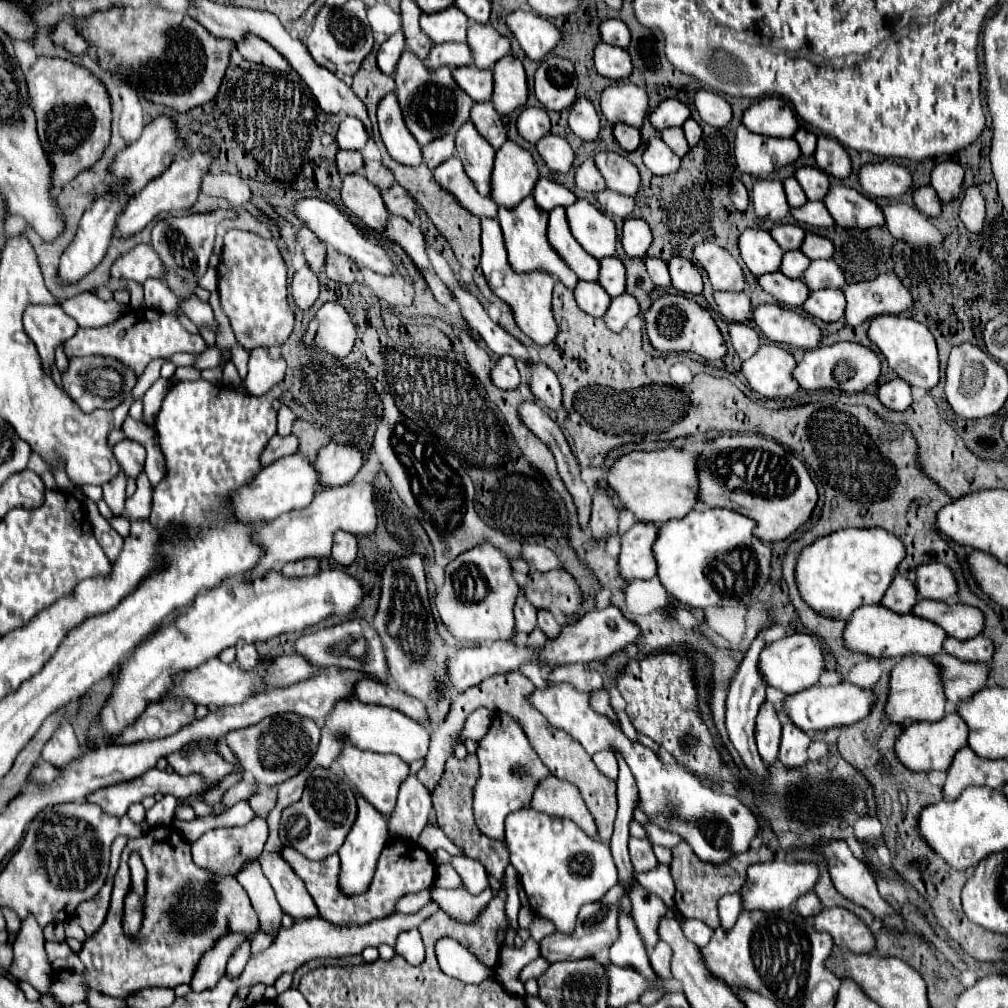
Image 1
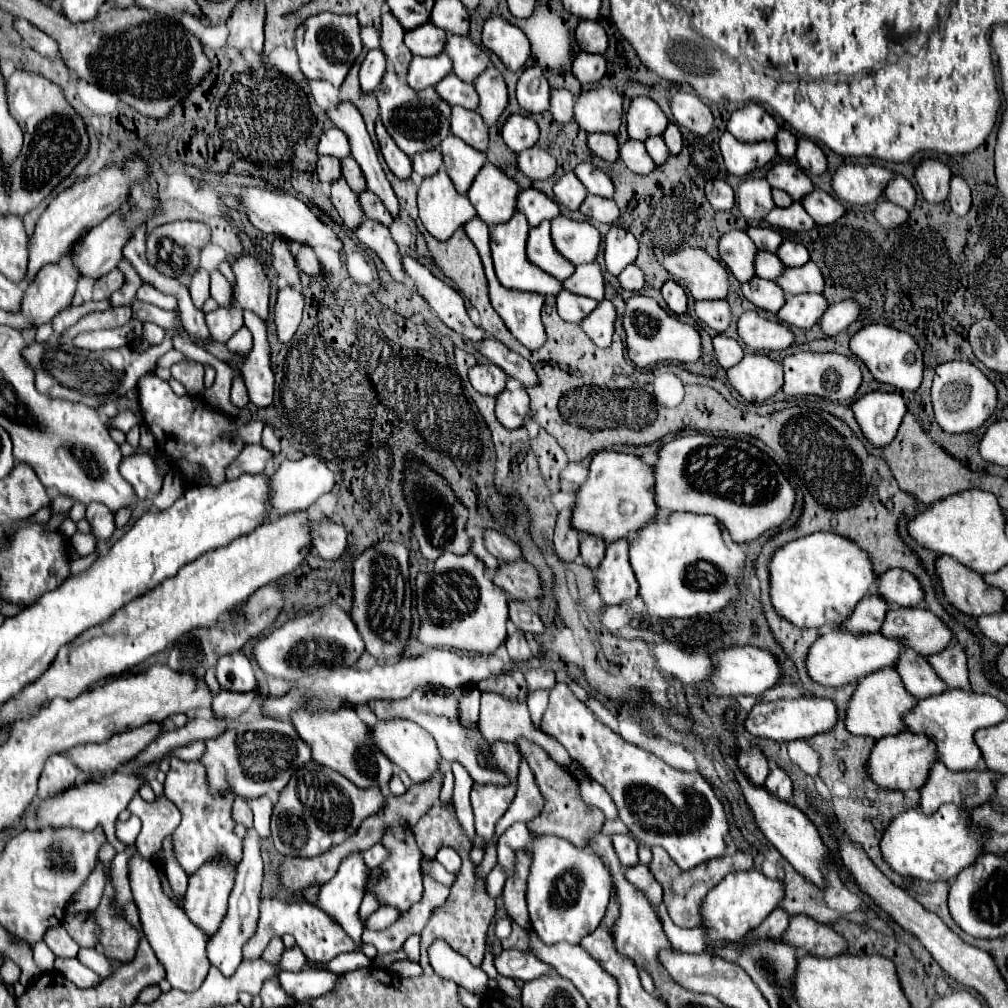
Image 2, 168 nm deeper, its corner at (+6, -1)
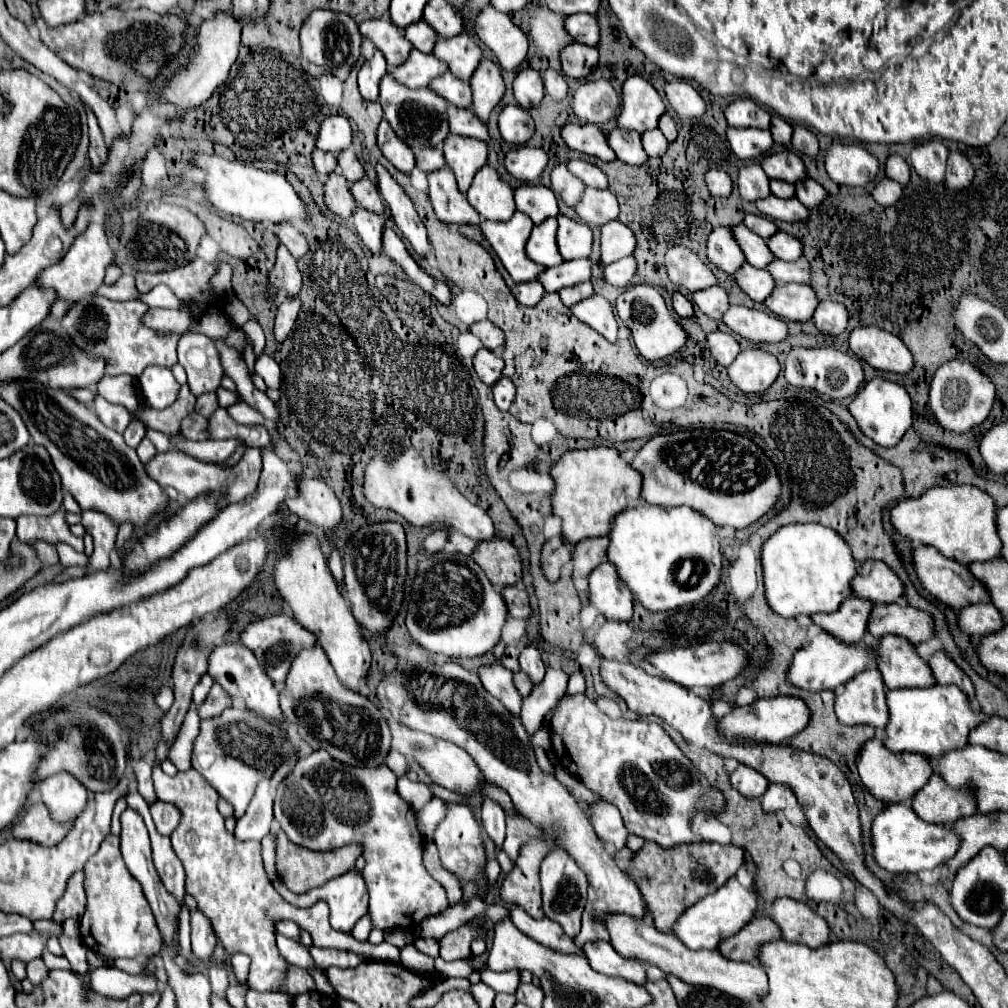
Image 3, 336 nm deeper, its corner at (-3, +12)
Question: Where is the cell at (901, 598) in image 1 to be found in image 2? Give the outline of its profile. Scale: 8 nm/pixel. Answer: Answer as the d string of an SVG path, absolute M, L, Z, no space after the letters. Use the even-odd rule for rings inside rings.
M866 596L862 598L862 602L858 602L850 618L846 618L846 622L842 622L840 628L856 636L878 632L878 626L882 626L882 618L886 616L886 608L886 602L878 602L878 598L874 596Z

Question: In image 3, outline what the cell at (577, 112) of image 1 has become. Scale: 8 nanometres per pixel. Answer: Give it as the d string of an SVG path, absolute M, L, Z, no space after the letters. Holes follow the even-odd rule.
M547 69L547 71L543 71L543 81L545 81L547 95L551 95L557 101L561 101L561 99L567 97L569 85L567 85L567 81L565 81L565 77L561 73L557 73L553 69Z

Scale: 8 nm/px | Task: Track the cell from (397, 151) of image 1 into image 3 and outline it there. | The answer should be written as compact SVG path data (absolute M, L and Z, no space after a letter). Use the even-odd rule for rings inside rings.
M383 119L379 129L377 129L377 143L383 151L383 155L403 173L411 173L415 167L415 155L411 151L411 147L405 141L399 141L399 137L395 137L395 131L391 129L389 121Z

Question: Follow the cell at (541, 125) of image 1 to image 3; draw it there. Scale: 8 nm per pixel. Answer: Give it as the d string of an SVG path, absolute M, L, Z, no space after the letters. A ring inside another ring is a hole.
M507 105L499 115L499 131L507 143L523 145L533 137L535 123L527 109L519 109L519 105Z

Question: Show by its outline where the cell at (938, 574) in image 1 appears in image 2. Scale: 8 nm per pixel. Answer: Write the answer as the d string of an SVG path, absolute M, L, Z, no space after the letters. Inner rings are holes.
M888 570L876 580L876 594L888 604L916 608L924 606L924 592L920 582L906 570Z

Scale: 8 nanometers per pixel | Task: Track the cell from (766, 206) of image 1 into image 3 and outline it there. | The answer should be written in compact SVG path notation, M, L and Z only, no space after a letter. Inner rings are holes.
M745 165L739 169L739 193L743 201L757 201L757 199L767 199L771 195L769 189L769 177L763 173L761 165Z

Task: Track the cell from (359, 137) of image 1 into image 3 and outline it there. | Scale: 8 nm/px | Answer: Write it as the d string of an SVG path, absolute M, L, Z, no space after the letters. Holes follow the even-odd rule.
M343 115L325 117L325 121L319 129L317 149L339 153L339 151L347 149L349 145L351 145L351 125L349 125L347 117L343 117Z

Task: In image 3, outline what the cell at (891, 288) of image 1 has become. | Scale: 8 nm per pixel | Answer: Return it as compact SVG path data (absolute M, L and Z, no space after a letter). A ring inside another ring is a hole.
M821 301L813 321L817 325L817 329L825 335L841 335L847 327L849 321L849 311L843 303L837 301Z

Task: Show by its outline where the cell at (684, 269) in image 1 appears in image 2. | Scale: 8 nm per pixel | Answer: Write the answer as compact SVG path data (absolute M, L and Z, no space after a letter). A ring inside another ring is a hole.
M674 280L664 282L664 286L662 286L662 296L664 296L668 308L670 308L674 314L680 316L680 314L686 312L686 306L688 306L686 294L684 294L682 286L678 286Z

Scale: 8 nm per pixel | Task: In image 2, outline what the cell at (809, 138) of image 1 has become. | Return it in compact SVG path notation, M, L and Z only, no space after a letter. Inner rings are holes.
M778 130L776 138L774 138L776 150L782 158L792 158L794 156L794 146L796 146L796 138L794 134L790 134L788 130Z

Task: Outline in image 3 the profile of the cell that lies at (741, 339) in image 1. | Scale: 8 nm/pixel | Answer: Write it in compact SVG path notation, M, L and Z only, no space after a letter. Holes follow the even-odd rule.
M713 331L707 335L707 345L711 349L711 355L715 357L715 361L719 365L731 365L735 361L735 357L739 355L741 351L741 345L739 341L729 335L729 333L723 333L723 331Z

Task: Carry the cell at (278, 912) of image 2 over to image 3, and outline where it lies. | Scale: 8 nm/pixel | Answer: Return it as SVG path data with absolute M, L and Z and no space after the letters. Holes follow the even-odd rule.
M163 771L155 773L155 793L161 801L173 801L183 817L177 829L171 833L173 851L181 859L187 881L185 891L191 893L199 909L211 919L213 929L225 947L227 953L245 953L251 957L249 967L249 987L255 991L279 991L279 979L287 969L287 961L279 955L275 945L275 925L279 921L291 919L301 929L309 929L313 937L313 945L317 947L333 947L333 949L351 949L367 959L377 961L395 961L399 963L399 949L391 943L373 945L369 941L355 941L351 933L339 933L329 925L329 907L323 899L307 909L293 907L287 903L271 885L263 859L261 859L261 843L257 841L239 841L233 833L225 829L225 819L217 811L219 793L195 771L179 771L177 775L169 777Z

